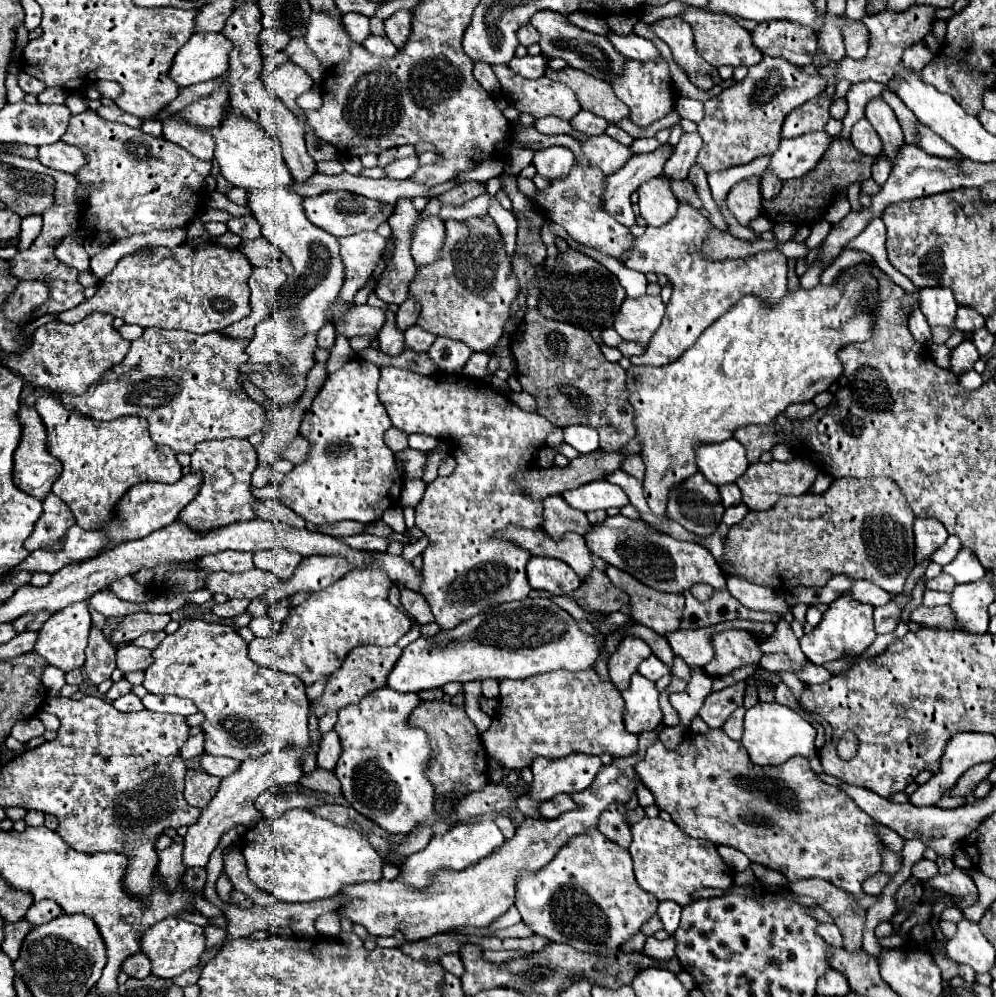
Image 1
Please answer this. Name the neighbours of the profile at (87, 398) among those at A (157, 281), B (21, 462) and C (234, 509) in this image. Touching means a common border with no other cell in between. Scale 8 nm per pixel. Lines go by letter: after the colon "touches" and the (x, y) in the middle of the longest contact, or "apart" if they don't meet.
A: touches (183, 329)
B: apart
C: touches (218, 438)

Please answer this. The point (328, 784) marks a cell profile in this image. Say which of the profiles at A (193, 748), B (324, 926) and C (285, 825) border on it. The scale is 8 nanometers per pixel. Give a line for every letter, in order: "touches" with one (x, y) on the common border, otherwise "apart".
A: apart
B: apart
C: apart

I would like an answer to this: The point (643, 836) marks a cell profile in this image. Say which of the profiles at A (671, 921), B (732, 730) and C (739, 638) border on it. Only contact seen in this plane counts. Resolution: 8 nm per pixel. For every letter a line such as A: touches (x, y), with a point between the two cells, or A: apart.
A: touches (671, 901)
B: apart
C: apart

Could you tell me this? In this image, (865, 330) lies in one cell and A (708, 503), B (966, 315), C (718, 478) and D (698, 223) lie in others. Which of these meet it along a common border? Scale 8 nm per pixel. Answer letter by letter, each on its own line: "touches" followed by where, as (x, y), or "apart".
A: touches (673, 487)
B: apart
C: touches (706, 443)
D: touches (707, 327)

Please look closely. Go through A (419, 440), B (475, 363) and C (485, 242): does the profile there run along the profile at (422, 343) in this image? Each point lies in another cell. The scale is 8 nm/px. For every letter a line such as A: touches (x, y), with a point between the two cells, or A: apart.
A: apart
B: apart
C: touches (425, 330)

